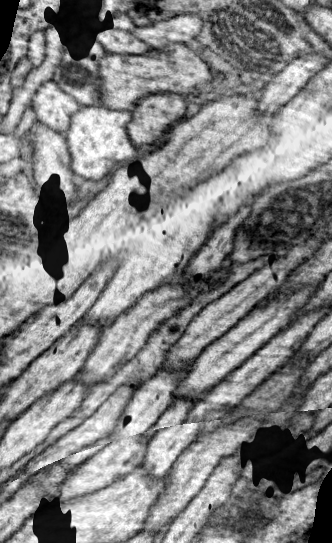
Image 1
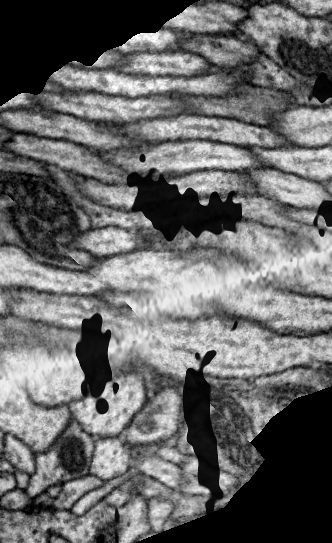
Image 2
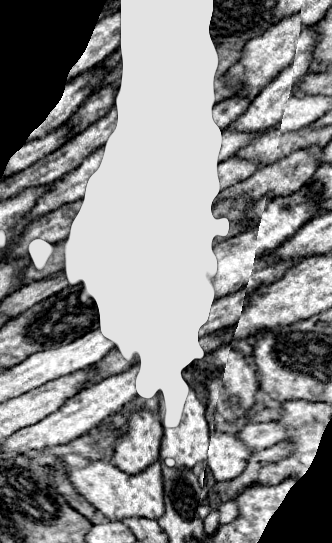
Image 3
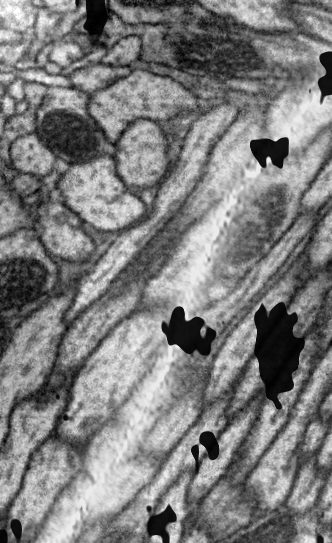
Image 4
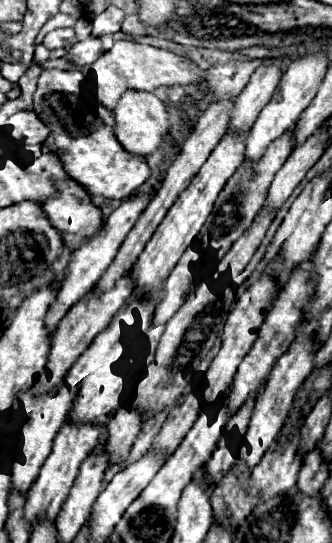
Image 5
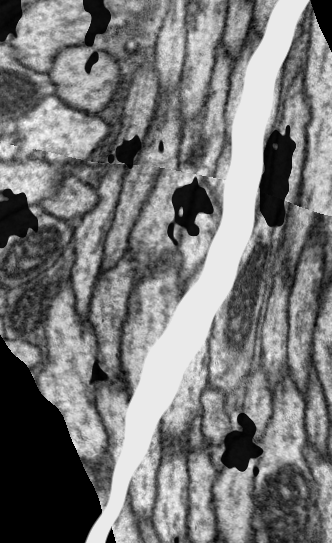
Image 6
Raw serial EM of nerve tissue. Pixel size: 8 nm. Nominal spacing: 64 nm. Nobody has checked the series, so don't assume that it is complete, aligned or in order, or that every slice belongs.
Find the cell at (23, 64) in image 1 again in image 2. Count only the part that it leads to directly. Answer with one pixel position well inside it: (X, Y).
(117, 496)

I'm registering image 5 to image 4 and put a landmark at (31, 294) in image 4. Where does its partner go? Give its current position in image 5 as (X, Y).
(28, 269)

